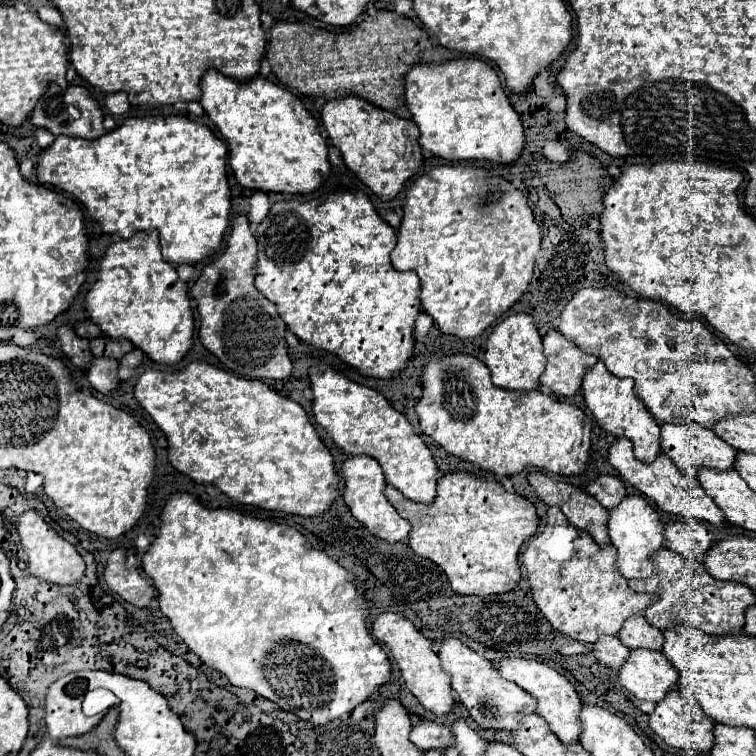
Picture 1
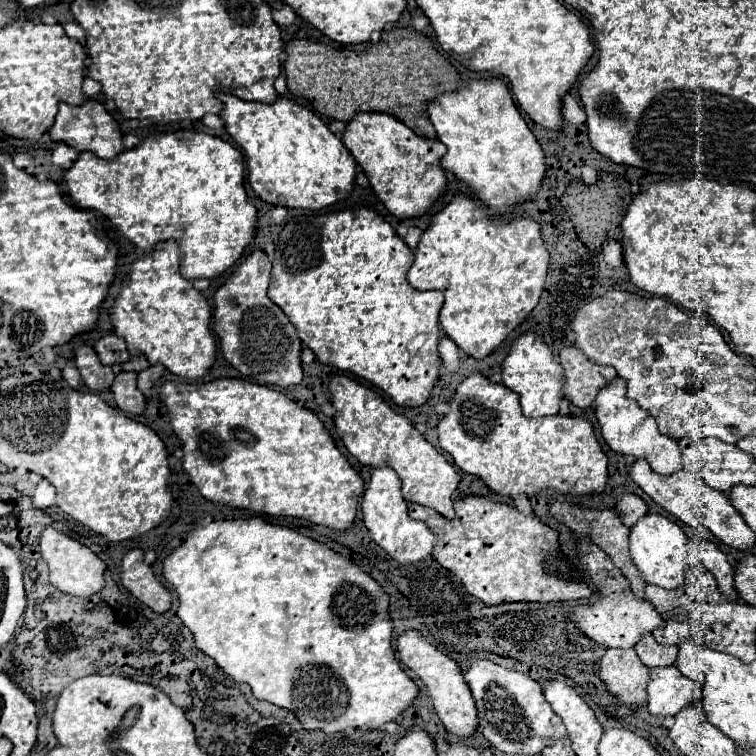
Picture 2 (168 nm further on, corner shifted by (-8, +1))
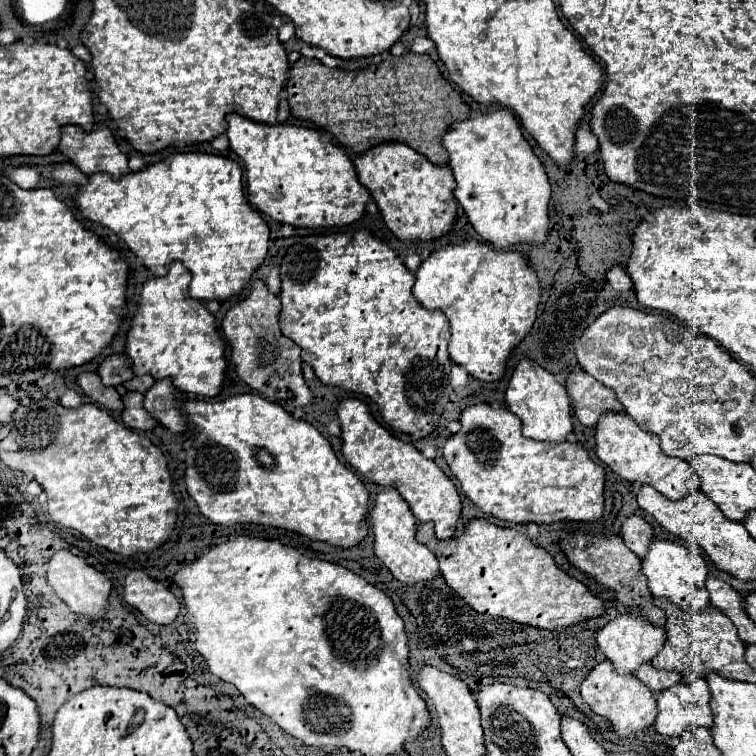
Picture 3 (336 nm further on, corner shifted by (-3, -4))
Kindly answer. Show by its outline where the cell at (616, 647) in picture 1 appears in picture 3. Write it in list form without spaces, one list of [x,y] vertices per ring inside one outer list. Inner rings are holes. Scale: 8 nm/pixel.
[[[602,661],[598,663],[582,681],[580,685],[580,695],[584,697],[584,701],[588,703],[588,707],[606,717],[612,725],[612,729],[616,731],[618,737],[630,737],[636,733],[646,731],[650,725],[654,725],[656,719],[656,699],[654,695],[648,691],[646,685],[638,683],[636,677],[632,675],[618,675],[612,667],[610,661]]]

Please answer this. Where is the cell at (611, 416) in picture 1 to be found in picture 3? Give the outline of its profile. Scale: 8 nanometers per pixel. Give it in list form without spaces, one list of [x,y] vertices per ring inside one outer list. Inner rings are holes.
[[[604,415],[596,427],[596,455],[608,465],[620,479],[638,485],[652,485],[664,497],[678,501],[690,491],[700,487],[700,479],[694,475],[692,467],[676,457],[668,457],[660,451],[660,439],[652,433],[640,429],[634,419],[624,415]]]

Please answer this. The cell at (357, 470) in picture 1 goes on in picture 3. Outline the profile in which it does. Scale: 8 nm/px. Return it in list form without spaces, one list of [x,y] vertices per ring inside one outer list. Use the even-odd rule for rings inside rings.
[[[392,487],[384,489],[378,493],[376,497],[376,505],[370,511],[368,517],[372,531],[374,531],[374,553],[376,557],[390,569],[390,573],[406,585],[416,585],[416,583],[426,583],[432,581],[440,575],[440,567],[438,567],[438,559],[436,555],[420,545],[416,541],[416,529],[418,529],[418,521],[414,517],[414,513],[410,511],[408,503],[400,497],[400,493]]]

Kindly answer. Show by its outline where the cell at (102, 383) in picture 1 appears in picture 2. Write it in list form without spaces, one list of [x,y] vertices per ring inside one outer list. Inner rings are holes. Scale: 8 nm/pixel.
[[[119,372],[111,384],[111,392],[115,396],[115,404],[123,412],[141,414],[145,406],[145,396],[135,384],[137,374],[135,372]]]

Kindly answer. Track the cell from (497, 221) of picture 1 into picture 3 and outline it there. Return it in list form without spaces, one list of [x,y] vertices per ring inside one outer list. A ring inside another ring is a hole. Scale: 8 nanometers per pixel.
[[[468,239],[462,245],[448,245],[434,251],[416,271],[414,297],[426,309],[442,311],[452,327],[450,339],[450,359],[456,365],[462,365],[468,375],[478,381],[500,381],[506,371],[508,357],[512,349],[530,333],[536,321],[536,309],[540,303],[540,283],[536,273],[528,267],[526,259],[516,251],[498,251],[490,245]]]

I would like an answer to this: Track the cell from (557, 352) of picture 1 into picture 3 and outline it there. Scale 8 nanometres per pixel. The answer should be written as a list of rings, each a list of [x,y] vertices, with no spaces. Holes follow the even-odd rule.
[[[586,371],[570,373],[566,379],[566,389],[572,399],[574,415],[584,427],[596,427],[604,413],[624,413],[624,407],[614,399],[614,391],[598,383]]]

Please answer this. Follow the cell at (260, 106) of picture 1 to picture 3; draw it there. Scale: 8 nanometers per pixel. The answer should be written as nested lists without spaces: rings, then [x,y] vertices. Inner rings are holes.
[[[236,113],[226,119],[230,147],[246,167],[248,201],[258,211],[278,223],[308,229],[352,225],[364,215],[370,191],[360,185],[352,159],[340,147],[324,143],[316,129],[266,125]]]

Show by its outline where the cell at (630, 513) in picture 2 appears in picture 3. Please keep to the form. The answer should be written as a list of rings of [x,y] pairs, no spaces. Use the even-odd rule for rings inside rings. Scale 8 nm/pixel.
[[[632,515],[622,525],[622,539],[630,551],[634,551],[640,559],[646,557],[650,541],[654,539],[652,527],[638,515]]]

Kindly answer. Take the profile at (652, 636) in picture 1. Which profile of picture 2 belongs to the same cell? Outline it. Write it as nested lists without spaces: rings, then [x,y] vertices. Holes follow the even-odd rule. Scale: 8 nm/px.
[[[653,634],[641,636],[641,640],[635,644],[635,650],[645,666],[669,666],[675,664],[677,658],[677,646],[659,644]]]

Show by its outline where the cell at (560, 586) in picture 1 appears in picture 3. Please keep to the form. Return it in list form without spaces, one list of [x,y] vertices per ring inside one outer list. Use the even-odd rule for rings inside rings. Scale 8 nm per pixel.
[[[622,613],[622,615],[618,615],[618,619],[608,623],[602,631],[598,631],[596,641],[598,641],[600,651],[606,655],[606,659],[614,665],[614,669],[620,675],[636,675],[638,667],[644,663],[650,663],[654,659],[654,655],[664,647],[666,631],[660,627],[654,627],[646,619],[634,617],[630,613]]]

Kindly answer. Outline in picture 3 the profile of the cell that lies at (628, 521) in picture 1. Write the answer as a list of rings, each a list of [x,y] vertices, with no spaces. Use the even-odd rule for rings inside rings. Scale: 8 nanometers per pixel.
[[[654,539],[654,543],[650,543],[650,551],[646,559],[642,559],[642,571],[648,577],[648,587],[652,597],[666,597],[670,599],[670,603],[678,605],[680,609],[692,615],[698,615],[710,607],[710,595],[706,589],[708,567],[698,551],[682,543]]]

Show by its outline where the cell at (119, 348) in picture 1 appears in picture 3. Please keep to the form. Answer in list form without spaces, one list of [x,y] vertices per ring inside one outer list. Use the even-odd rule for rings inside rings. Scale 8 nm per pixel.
[[[144,375],[144,377],[134,377],[132,381],[124,383],[124,387],[128,391],[140,391],[140,393],[146,393],[150,387],[154,385],[154,379],[150,375]]]

